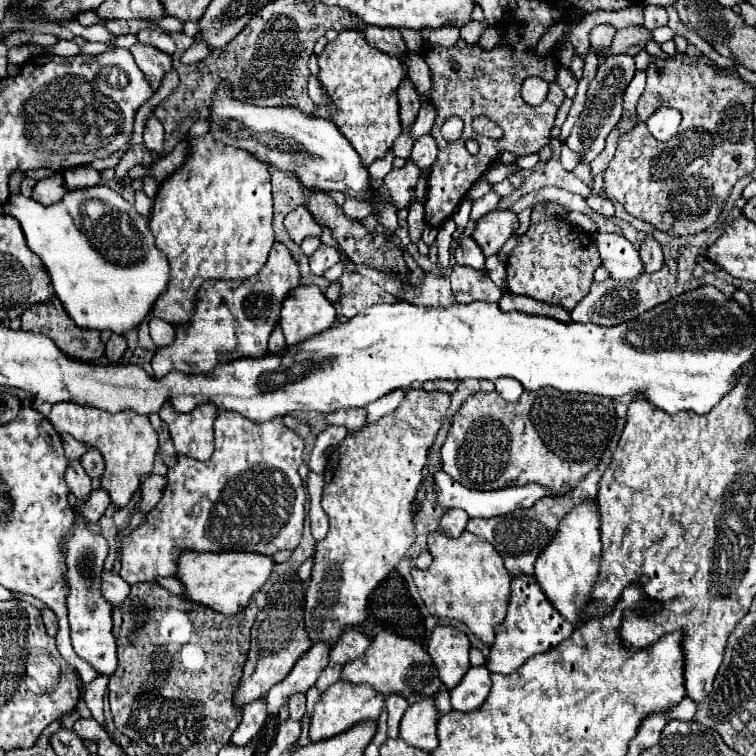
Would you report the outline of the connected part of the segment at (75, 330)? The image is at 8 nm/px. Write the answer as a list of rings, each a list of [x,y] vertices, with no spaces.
[[[50,298],[48,302],[42,304],[34,304],[30,306],[30,310],[24,310],[22,314],[22,330],[26,332],[36,332],[36,334],[46,334],[48,338],[52,338],[56,342],[56,346],[66,352],[68,356],[82,360],[82,362],[96,362],[98,358],[104,356],[104,344],[100,342],[100,336],[96,330],[82,330],[78,326],[74,326],[72,318],[66,314],[62,302],[58,298]]]

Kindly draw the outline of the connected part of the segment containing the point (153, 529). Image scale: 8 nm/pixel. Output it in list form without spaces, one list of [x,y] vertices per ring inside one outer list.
[[[218,412],[214,422],[216,450],[210,460],[200,462],[190,456],[178,456],[178,464],[166,474],[168,484],[162,500],[146,514],[146,520],[122,540],[120,576],[128,584],[156,582],[156,576],[174,576],[178,556],[184,550],[230,552],[246,550],[272,556],[280,550],[294,550],[302,538],[307,499],[304,481],[298,474],[302,464],[302,438],[274,418],[264,424],[248,422],[234,412]]]

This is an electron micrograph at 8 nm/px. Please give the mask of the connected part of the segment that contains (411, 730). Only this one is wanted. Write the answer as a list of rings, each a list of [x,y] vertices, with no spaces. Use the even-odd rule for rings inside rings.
[[[424,698],[422,702],[408,706],[400,722],[400,738],[414,748],[432,752],[438,746],[438,736],[436,736],[438,718],[440,712],[436,710],[434,698]]]

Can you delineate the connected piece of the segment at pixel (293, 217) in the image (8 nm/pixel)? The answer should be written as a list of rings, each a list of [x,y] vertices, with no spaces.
[[[298,206],[294,212],[290,212],[284,218],[284,226],[296,244],[300,244],[306,236],[322,236],[322,228],[314,222],[312,214],[304,206]]]

